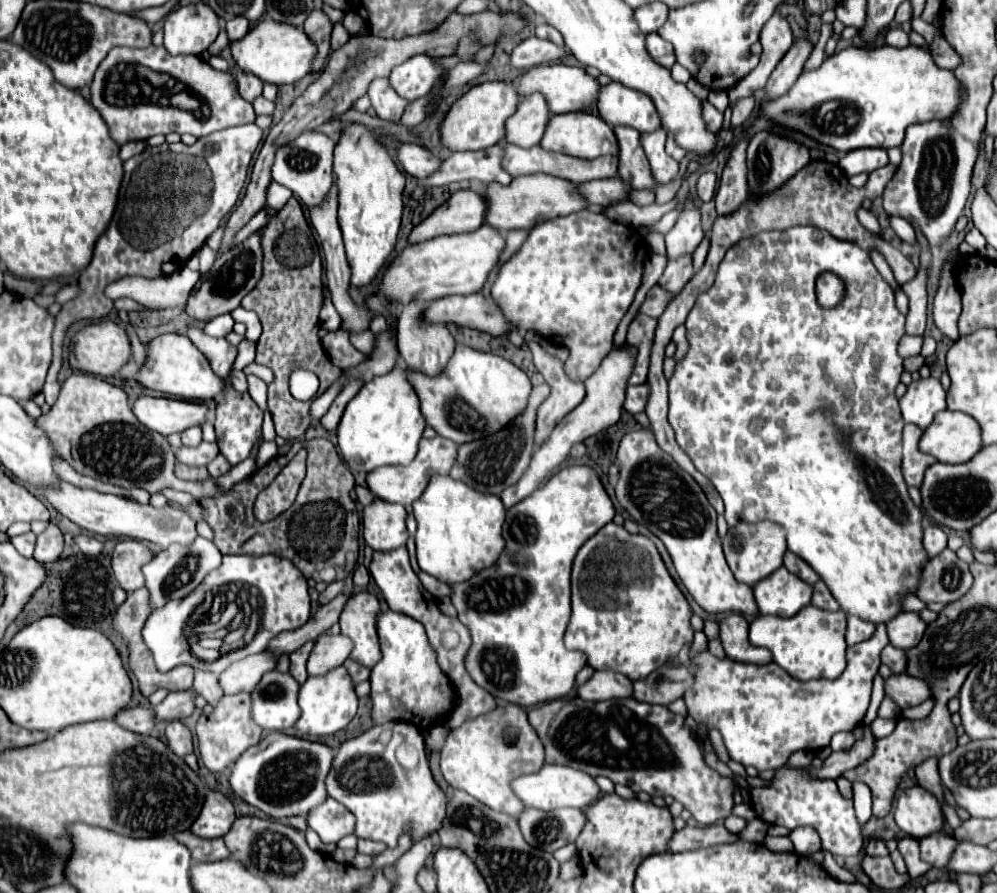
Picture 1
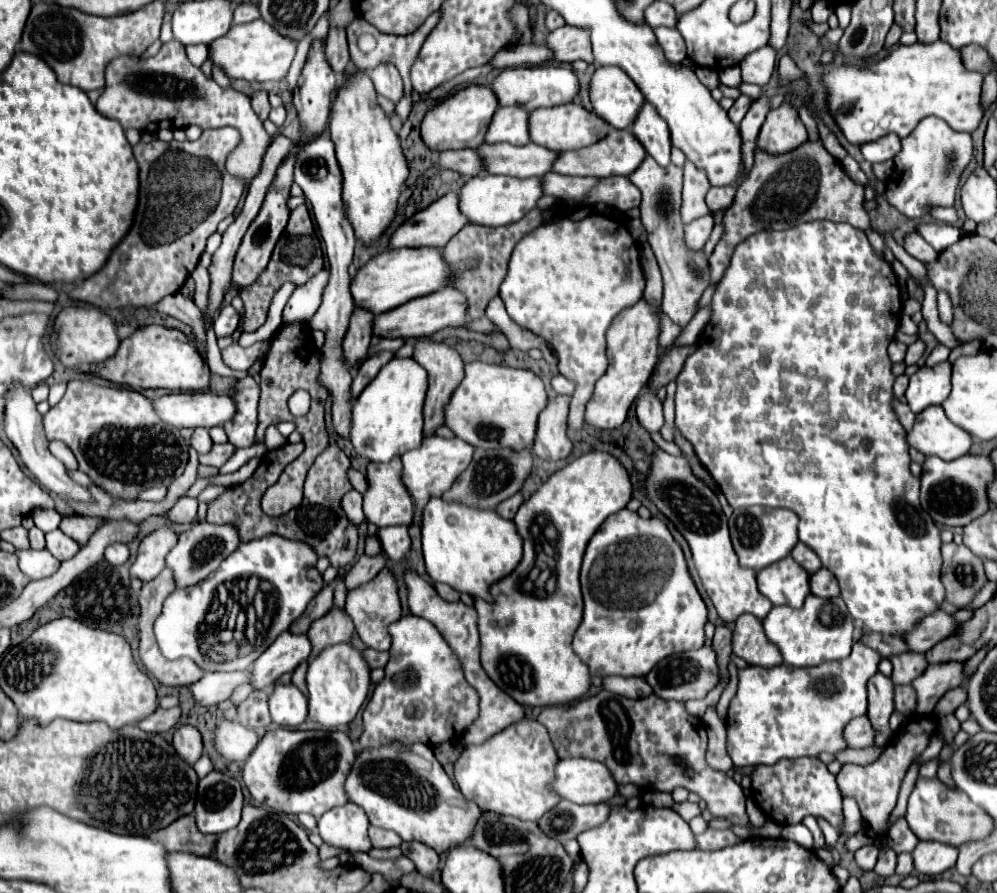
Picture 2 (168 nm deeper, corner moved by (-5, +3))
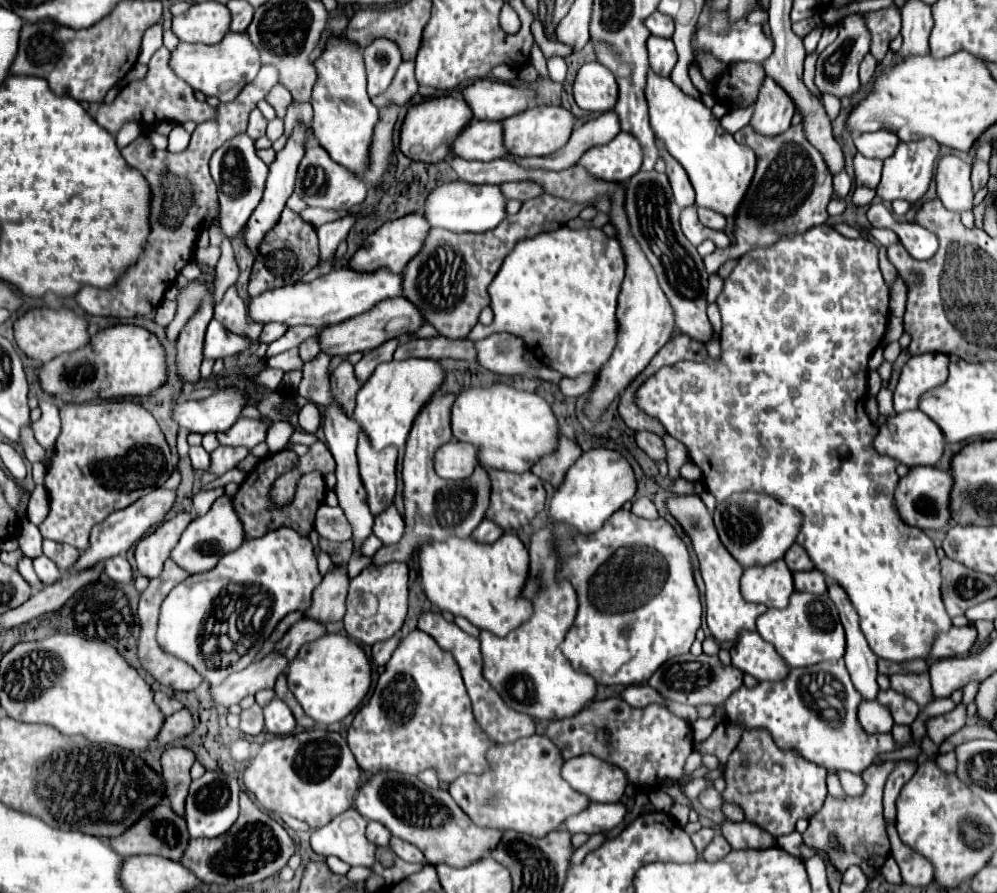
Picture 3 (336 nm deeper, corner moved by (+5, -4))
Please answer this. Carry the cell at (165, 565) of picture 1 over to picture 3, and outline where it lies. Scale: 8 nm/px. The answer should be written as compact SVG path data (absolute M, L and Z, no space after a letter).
M222 495L214 501L212 509L204 517L190 521L190 525L182 533L178 545L172 549L170 559L178 567L182 567L188 575L196 575L196 573L214 569L214 565L220 561L220 557L238 549L240 545L242 545L242 523L238 523L238 515L234 515L230 497Z

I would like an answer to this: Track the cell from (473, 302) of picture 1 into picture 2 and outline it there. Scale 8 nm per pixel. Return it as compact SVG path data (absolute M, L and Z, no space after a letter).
M442 288L440 292L432 292L432 296L420 296L420 300L408 300L400 308L392 308L392 312L384 312L374 316L372 334L380 338L420 338L434 334L448 326L462 326L466 322L468 302L466 296L454 288Z

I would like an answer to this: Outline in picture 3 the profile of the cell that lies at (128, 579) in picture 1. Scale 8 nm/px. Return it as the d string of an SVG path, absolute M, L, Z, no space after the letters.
M180 513L174 519L164 521L156 531L138 541L134 557L136 557L136 567L144 577L154 579L160 575L164 561L168 559L170 551L176 547L182 531L186 529L186 523L190 521L192 521L190 513Z

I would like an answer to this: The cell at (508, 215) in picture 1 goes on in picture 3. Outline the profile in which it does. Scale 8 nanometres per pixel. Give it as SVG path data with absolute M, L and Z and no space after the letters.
M462 181L444 183L436 187L426 199L426 219L430 219L432 227L442 227L458 233L484 233L502 223L506 219L506 197L496 185L470 185Z

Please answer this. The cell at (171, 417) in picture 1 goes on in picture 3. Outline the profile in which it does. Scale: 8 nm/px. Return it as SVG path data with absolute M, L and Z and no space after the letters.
M222 389L208 399L176 403L172 419L178 427L190 433L218 433L226 431L240 417L244 397L234 389Z

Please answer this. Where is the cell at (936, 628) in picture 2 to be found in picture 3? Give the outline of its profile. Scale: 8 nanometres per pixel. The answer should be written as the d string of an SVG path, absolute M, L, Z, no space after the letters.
M966 625L966 627L950 627L948 631L936 633L928 657L942 659L942 657L968 655L974 641L976 641L976 629L974 627L970 627L970 625Z

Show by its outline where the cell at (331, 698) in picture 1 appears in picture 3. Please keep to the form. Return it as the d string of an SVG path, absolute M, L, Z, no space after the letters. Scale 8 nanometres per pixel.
M324 635L318 643L308 643L298 659L288 665L288 687L304 713L316 723L332 725L352 713L370 689L370 661L366 653L348 637Z

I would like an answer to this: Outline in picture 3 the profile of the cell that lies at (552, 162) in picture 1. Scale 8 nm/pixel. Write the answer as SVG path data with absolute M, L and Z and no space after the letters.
M618 133L610 143L588 149L576 165L584 167L594 179L624 185L640 171L642 147L632 135Z

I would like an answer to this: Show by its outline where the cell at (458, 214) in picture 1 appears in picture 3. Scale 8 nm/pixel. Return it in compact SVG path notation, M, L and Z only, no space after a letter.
M410 213L406 217L388 221L364 241L364 245L350 259L348 267L354 267L356 271L374 271L374 267L390 267L392 271L402 271L414 259L414 255L422 251L430 229L432 227L422 213Z

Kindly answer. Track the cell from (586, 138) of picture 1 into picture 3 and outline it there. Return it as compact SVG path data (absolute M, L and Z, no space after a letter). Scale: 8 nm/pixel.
M530 107L522 115L502 121L502 125L504 125L504 135L506 135L506 147L512 155L544 157L562 149L568 143L576 125L576 117L564 107Z

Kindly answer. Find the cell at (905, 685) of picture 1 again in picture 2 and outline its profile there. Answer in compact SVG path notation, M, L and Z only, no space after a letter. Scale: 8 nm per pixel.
M934 664L918 676L912 686L918 694L918 714L930 714L936 702L964 682L964 664Z

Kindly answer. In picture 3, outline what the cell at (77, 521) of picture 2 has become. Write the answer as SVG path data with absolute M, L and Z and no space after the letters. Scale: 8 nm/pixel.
M86 401L60 407L62 433L56 439L52 467L46 475L50 515L40 525L44 539L86 547L92 525L162 487L176 461L148 409L134 401Z

